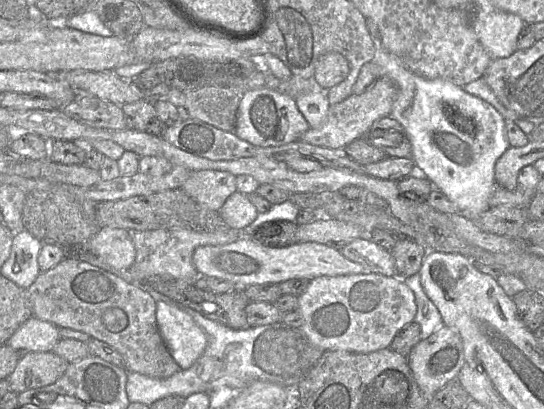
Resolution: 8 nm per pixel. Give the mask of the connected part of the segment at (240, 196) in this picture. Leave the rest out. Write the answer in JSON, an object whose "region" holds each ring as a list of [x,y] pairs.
{"region":[[[236,191],[226,199],[219,213],[227,226],[241,231],[256,219],[259,212],[247,195]]]}

